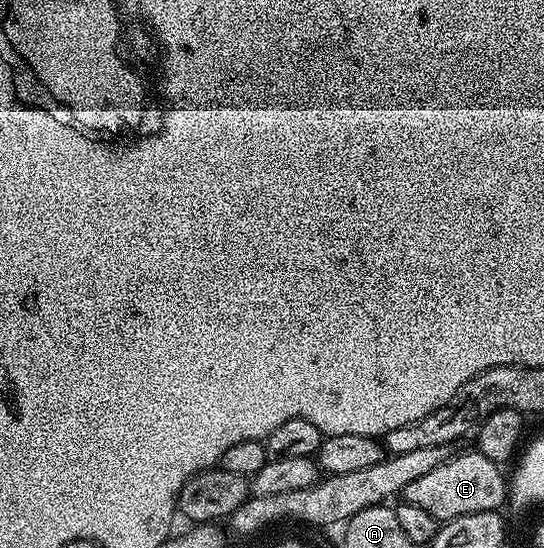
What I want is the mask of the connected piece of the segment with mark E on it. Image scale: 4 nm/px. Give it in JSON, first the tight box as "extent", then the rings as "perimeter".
{"extent":[402,450,506,521],"perimeter":[[[469,450],[469,455],[453,454],[438,469],[430,469],[423,477],[418,477],[418,481],[413,481],[406,485],[402,492],[403,502],[418,505],[418,509],[426,509],[426,513],[433,515],[438,521],[447,521],[454,517],[462,517],[466,513],[482,513],[483,511],[500,511],[506,503],[506,475],[502,472],[501,464],[490,461],[479,451]]]}

